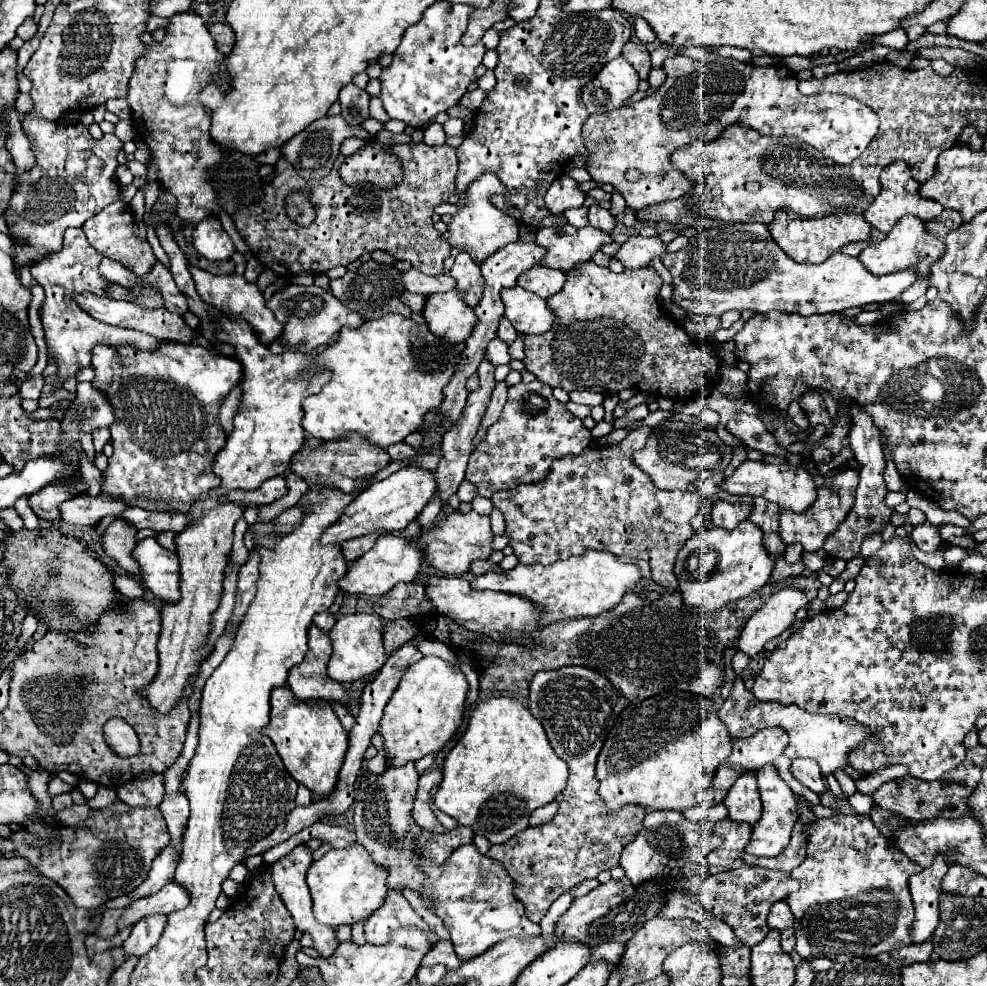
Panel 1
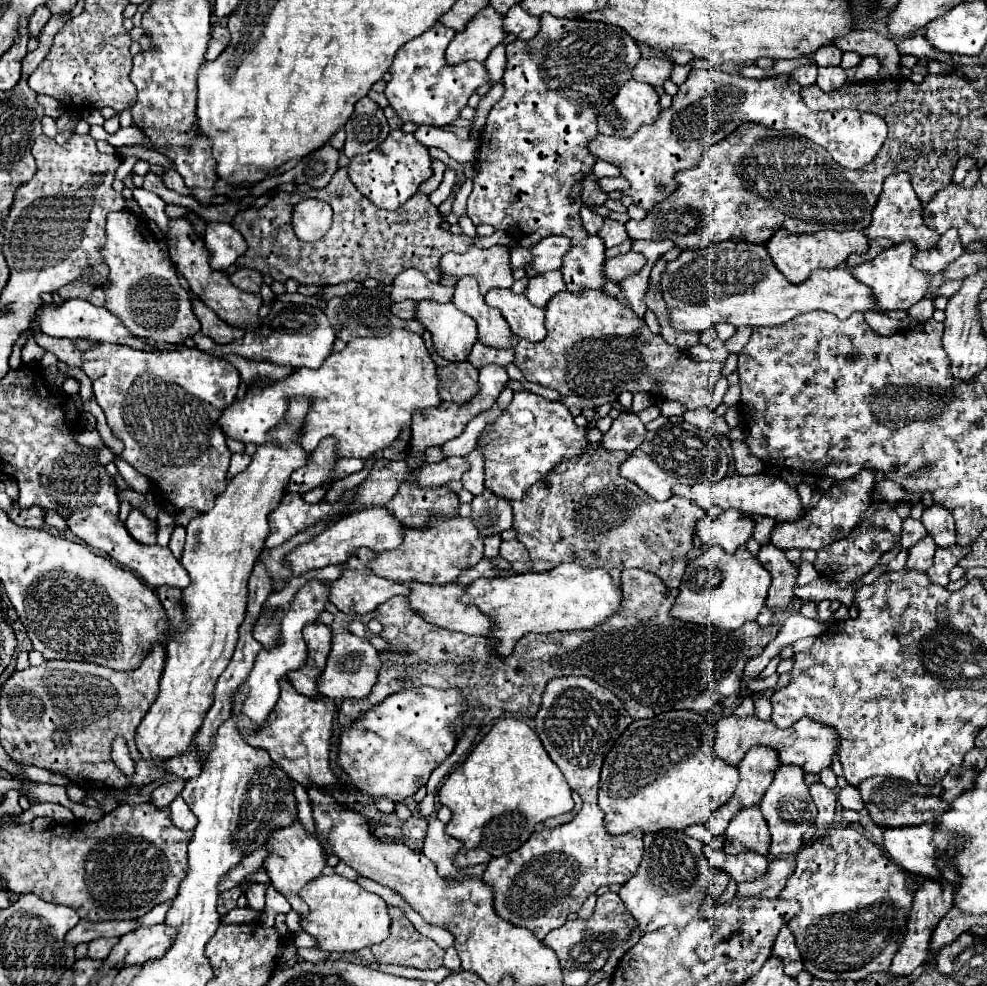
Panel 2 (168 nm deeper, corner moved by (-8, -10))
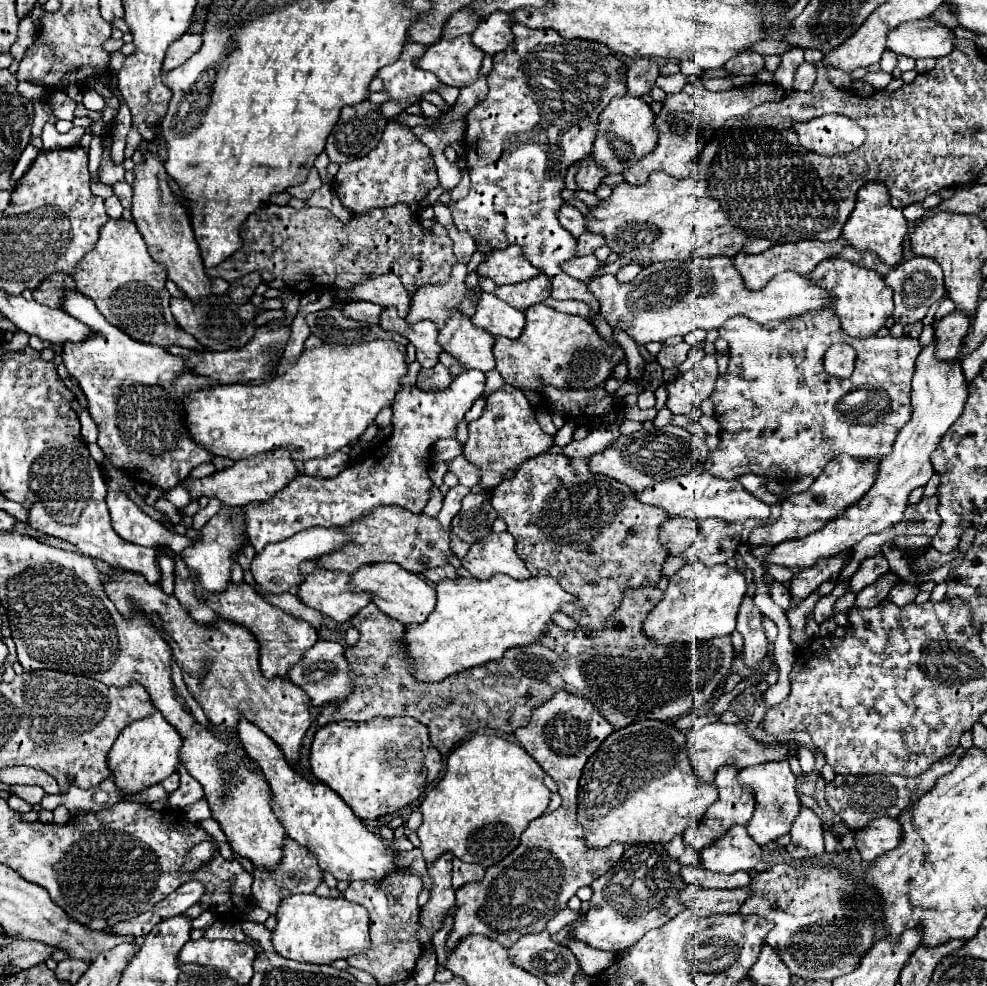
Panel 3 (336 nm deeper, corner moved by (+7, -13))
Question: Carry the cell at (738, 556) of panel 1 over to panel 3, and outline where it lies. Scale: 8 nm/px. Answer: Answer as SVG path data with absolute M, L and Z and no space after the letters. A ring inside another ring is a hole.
M684 564L678 574L672 576L660 604L656 604L642 622L642 630L650 640L662 646L730 636L736 628L736 614L744 596L744 574L728 568L726 564L716 568L704 568L704 564Z

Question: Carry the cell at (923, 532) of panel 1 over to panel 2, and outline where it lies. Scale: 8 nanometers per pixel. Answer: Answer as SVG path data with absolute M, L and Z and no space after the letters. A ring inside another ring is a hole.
M931 537L921 539L917 545L913 545L909 549L909 559L905 569L929 569L933 565L933 555L935 555L935 541L931 541Z

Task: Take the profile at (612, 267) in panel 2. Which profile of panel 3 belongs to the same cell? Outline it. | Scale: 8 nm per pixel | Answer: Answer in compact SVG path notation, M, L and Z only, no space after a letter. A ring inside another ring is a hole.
M582 256L582 258L572 258L572 260L566 260L564 264L560 264L560 268L564 272L568 272L568 276L576 278L576 280L586 280L594 274L594 270L598 268L598 260L596 256Z

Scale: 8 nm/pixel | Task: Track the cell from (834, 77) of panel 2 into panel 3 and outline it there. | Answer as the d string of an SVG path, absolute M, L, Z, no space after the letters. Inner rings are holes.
M802 62L794 72L794 90L806 92L814 86L814 80L816 80L816 68L808 62Z

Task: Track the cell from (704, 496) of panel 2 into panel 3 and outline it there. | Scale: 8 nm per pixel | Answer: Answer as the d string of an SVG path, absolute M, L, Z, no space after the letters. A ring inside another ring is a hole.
M690 472L672 480L658 482L642 492L634 492L636 500L648 506L662 508L670 518L722 518L728 522L746 522L750 518L766 520L770 516L770 506L754 498L738 480L722 480L708 472Z

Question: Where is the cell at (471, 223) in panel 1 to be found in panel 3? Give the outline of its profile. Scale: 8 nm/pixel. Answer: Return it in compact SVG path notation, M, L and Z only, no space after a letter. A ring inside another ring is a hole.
M456 264L452 268L452 276L448 284L434 284L434 286L420 288L412 296L410 312L406 316L408 324L416 324L420 320L432 320L440 330L444 328L450 312L454 310L472 318L476 306L468 298L472 292L464 284L466 276L468 276L466 264Z

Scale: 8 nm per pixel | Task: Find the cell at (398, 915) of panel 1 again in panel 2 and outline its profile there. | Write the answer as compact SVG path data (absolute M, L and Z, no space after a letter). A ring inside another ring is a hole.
M389 907L391 935L371 947L379 963L397 963L417 969L437 969L443 965L445 949L421 935L399 907Z

